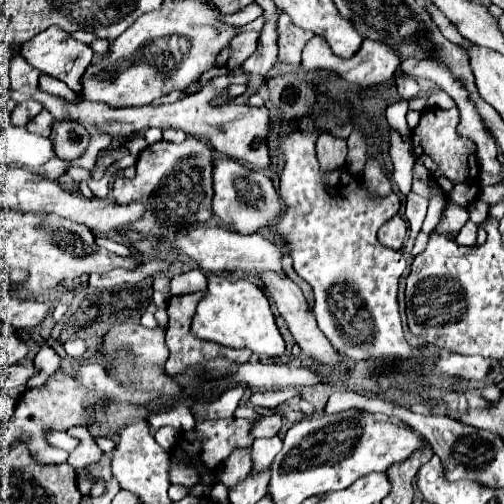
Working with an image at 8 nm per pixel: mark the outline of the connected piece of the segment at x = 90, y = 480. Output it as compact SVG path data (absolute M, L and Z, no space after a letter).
M77 475L77 489L83 495L89 495L89 491L93 489L93 485L97 483L97 479L93 475Z

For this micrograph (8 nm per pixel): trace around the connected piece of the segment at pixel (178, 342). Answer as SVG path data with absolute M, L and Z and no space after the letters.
M193 293L193 295L181 295L181 297L171 297L169 299L169 307L167 307L167 315L169 315L169 327L167 327L167 335L165 335L165 343L169 347L169 359L165 363L165 373L171 377L183 375L189 367L203 367L205 363L209 363L211 359L223 357L229 359L231 363L247 363L251 359L251 351L249 349L229 349L211 341L201 341L197 337L193 337L189 333L189 323L191 317L195 315L195 307L201 301L205 293Z

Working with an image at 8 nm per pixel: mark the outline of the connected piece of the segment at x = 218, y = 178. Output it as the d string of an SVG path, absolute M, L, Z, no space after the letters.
M215 157L213 171L213 211L215 215L231 229L237 229L243 235L253 235L265 227L269 227L281 215L281 201L275 191L273 181L261 171L251 171L227 157Z

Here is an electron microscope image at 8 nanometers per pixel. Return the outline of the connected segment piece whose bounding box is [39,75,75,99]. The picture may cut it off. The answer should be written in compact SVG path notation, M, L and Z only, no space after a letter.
M41 75L39 77L39 87L41 87L41 91L63 97L63 99L67 99L69 95L75 95L75 91L71 91L63 81L59 81L59 79L51 77L51 75Z

